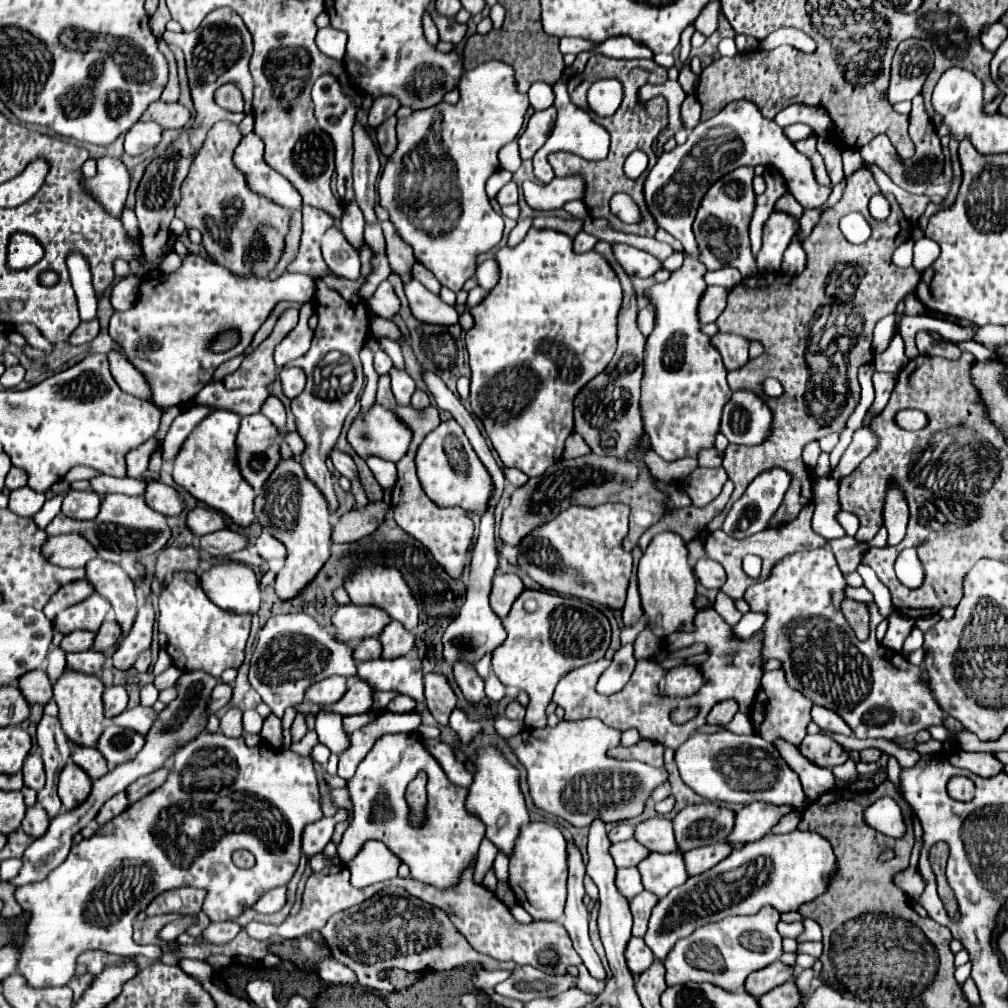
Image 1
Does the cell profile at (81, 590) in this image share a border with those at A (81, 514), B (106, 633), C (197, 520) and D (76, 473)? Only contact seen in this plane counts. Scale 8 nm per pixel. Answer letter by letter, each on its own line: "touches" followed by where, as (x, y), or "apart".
A: apart
B: apart
C: apart
D: apart

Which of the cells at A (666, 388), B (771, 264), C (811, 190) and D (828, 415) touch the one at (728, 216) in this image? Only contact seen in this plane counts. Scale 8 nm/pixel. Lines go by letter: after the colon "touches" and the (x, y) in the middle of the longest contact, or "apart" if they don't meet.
A: touches (702, 263)
B: touches (755, 264)
C: touches (702, 199)
D: touches (750, 275)

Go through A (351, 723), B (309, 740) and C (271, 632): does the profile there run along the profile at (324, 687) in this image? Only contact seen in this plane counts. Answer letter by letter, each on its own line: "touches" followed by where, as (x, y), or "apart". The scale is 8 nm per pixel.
A: apart
B: apart
C: touches (322, 680)

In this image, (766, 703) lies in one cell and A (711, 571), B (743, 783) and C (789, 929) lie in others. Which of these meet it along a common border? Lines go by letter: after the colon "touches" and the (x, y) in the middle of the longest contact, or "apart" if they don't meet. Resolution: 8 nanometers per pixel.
A: apart
B: touches (763, 738)
C: apart

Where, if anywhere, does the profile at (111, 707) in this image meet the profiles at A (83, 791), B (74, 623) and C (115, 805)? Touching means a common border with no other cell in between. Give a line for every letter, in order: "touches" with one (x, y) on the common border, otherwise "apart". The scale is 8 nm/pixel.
A: apart
B: apart
C: apart

